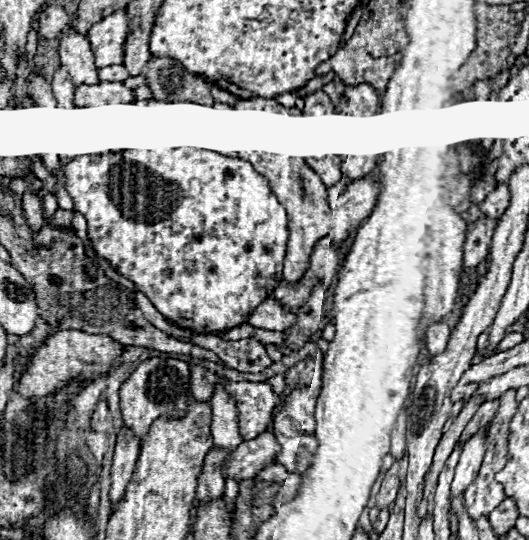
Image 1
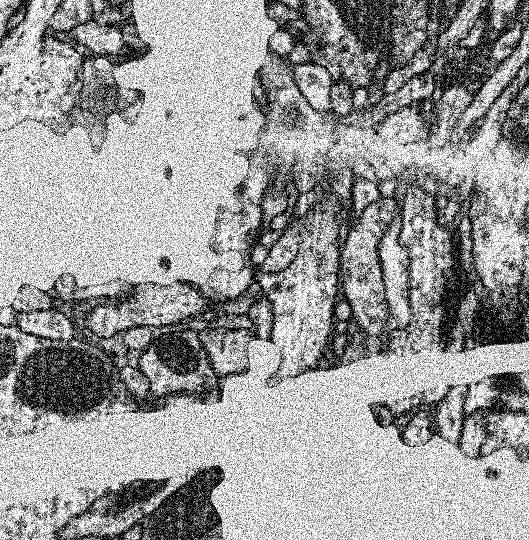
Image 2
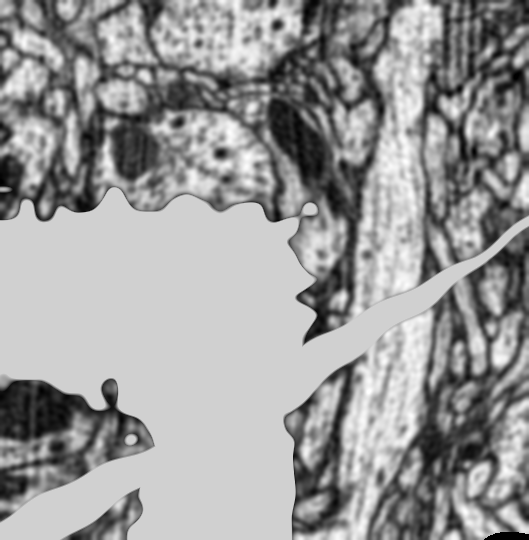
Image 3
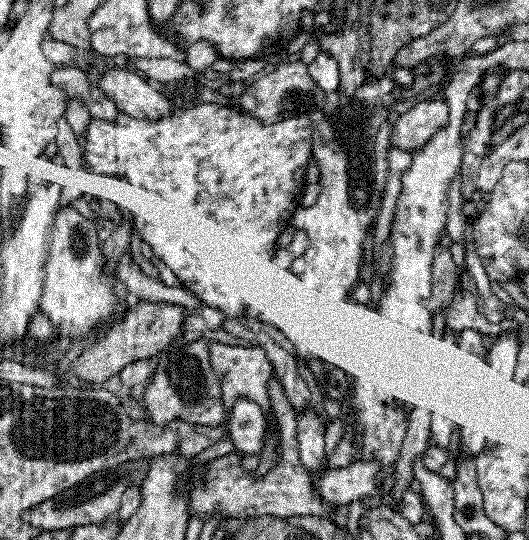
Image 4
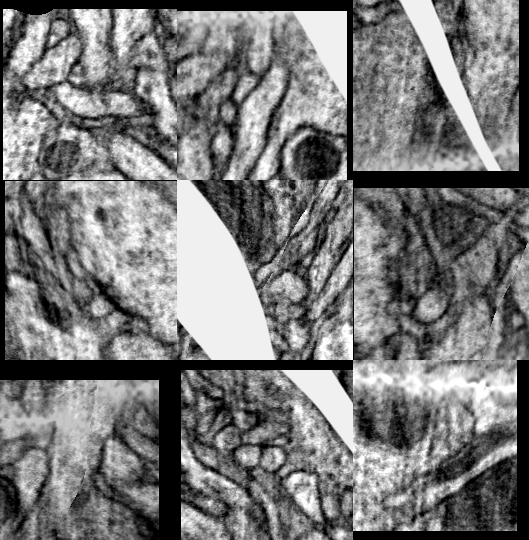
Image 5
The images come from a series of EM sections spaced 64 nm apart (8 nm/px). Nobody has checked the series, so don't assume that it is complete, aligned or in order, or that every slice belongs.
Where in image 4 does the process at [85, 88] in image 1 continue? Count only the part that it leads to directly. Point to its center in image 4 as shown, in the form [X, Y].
[127, 90]

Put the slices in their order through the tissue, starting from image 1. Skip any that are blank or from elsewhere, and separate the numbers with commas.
1, 3, 4, 2, 5

